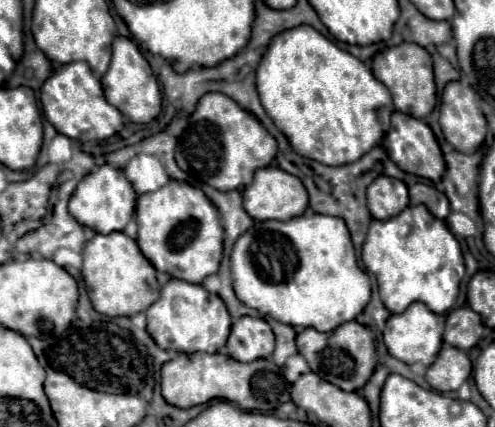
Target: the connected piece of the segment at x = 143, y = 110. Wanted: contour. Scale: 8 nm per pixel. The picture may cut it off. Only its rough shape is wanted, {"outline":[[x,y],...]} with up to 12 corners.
{"outline":[[113,39],[101,77],[105,97],[129,121],[161,113],[157,79],[137,45]]}

